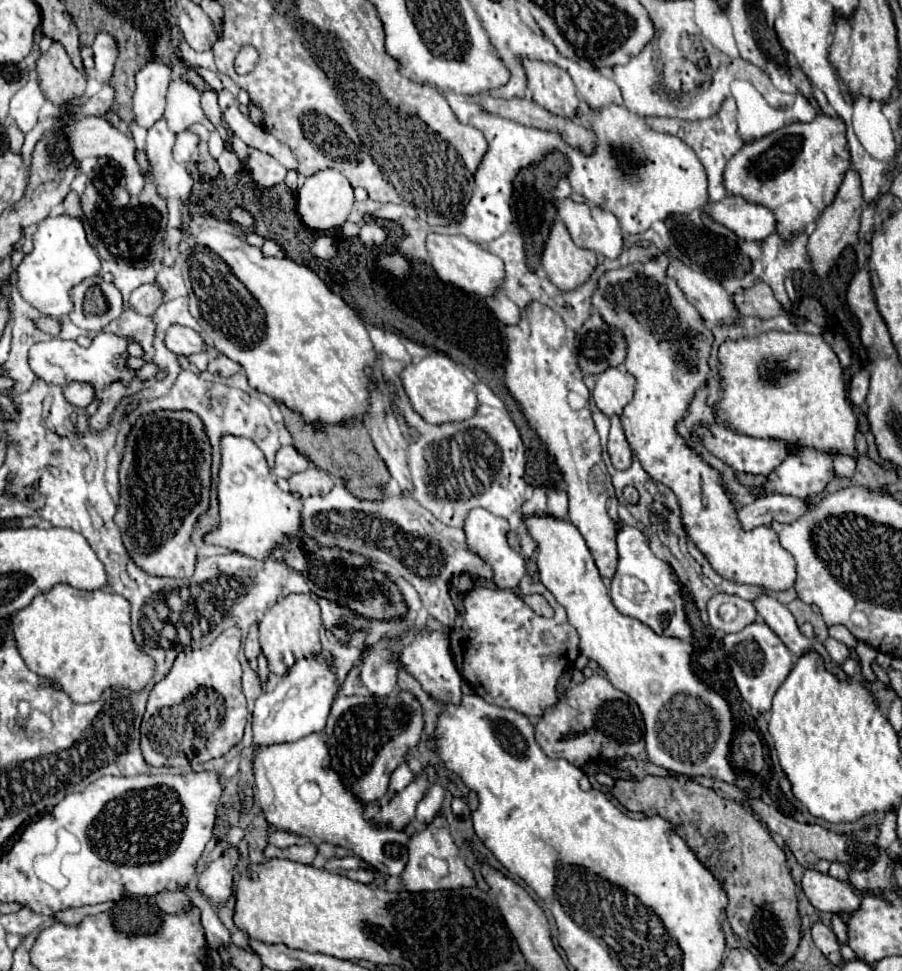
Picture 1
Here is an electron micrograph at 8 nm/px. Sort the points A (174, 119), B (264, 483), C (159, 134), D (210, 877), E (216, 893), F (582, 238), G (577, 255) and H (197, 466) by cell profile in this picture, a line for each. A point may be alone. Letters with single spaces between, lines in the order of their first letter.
A
B
C
D E
F
G
H

